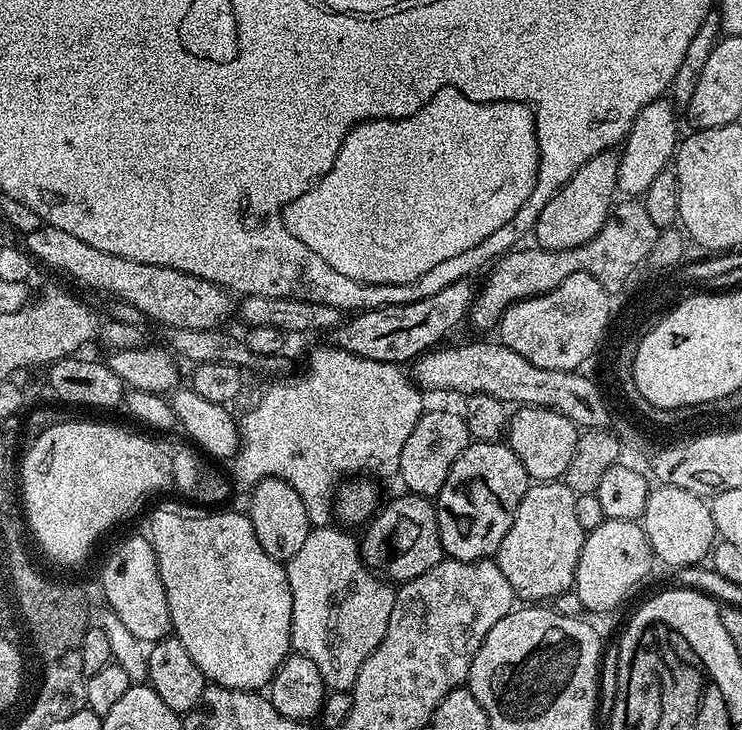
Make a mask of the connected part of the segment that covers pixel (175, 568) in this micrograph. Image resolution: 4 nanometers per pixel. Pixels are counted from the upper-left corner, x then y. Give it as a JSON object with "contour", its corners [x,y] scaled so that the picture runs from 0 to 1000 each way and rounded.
{"contour":[[[210,696],[199,712],[197,733],[213,770],[213,786],[229,830],[232,866],[261,901],[276,933],[333,948],[360,944],[375,912],[394,893],[394,815],[388,781],[348,748],[348,732],[327,700],[280,699],[276,707],[252,707]]]}

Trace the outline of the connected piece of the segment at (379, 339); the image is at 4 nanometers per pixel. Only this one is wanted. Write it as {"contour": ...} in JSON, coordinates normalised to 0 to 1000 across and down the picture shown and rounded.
{"contour":[[[619,384],[590,397],[589,403],[547,416],[518,416],[513,422],[481,426],[465,444],[447,455],[446,470],[473,488],[499,490],[504,496],[543,500],[592,473],[612,447],[625,441],[636,414],[640,393],[631,384]]]}

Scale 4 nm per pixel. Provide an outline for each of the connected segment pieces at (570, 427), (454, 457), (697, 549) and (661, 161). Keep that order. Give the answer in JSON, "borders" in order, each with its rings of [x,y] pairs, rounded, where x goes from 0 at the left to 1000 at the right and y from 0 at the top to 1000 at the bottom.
{"borders":[[[[701,556],[689,566],[682,588],[682,607],[693,616],[718,659],[737,660],[759,653],[763,638],[768,638],[768,627],[774,627],[778,596],[778,584],[768,573],[740,559]]],[[[573,563],[563,584],[553,589],[547,611],[542,611],[536,658],[550,667],[546,670],[557,679],[586,682],[606,649],[606,638],[617,633],[621,622],[631,615],[632,607],[631,578],[621,566],[619,570],[615,564]]],[[[880,667],[868,695],[865,722],[873,745],[879,749],[880,763],[888,771],[891,767],[892,771],[902,773],[906,781],[930,778],[953,768],[960,748],[968,738],[956,686],[918,668]]],[[[887,134],[872,142],[860,156],[860,162],[852,164],[852,174],[845,177],[838,201],[833,208],[836,226],[830,256],[842,270],[867,270],[876,249],[881,249],[881,244],[887,244],[892,232],[907,223],[914,201],[911,160],[914,153],[907,148],[904,136]]]]}

